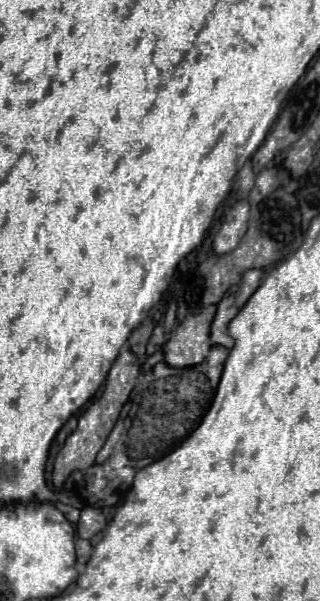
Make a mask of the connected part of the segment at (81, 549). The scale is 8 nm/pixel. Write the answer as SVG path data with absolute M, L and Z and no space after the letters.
M76 539L76 561L80 565L86 565L90 559L90 543L84 539Z

